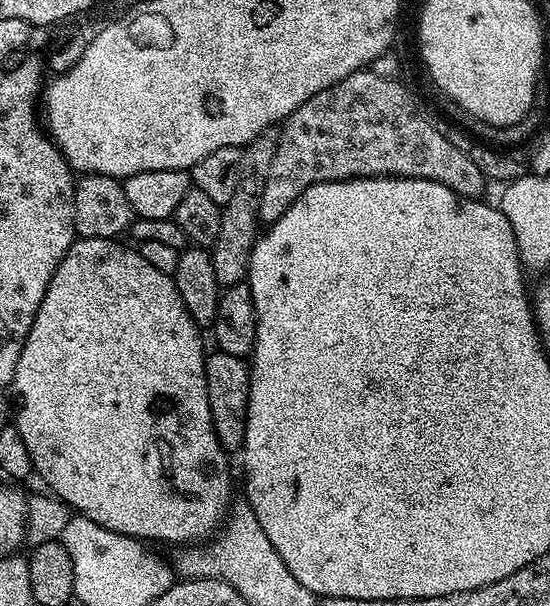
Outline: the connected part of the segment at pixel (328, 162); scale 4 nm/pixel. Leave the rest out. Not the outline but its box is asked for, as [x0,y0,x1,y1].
[260,69,485,224]

